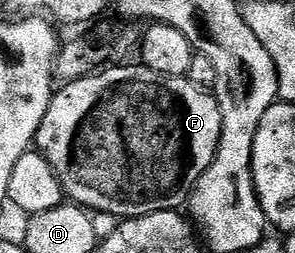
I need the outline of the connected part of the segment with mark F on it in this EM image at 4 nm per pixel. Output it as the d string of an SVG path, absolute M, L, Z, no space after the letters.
M142 64L114 66L56 89L35 137L38 153L59 177L64 195L84 208L112 213L120 220L162 210L179 210L215 159L223 131L219 101L208 87L193 84L186 76L165 76Z

